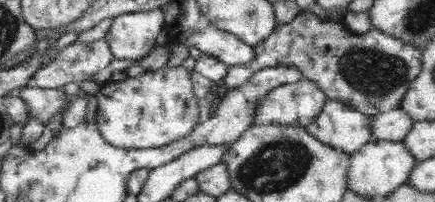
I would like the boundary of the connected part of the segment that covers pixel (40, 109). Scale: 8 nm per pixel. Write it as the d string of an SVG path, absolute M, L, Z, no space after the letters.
M31 85L20 90L18 96L28 101L32 113L30 118L38 118L44 125L50 122L50 118L62 114L64 108L70 106L70 102L75 98L65 94L62 89L36 88Z

